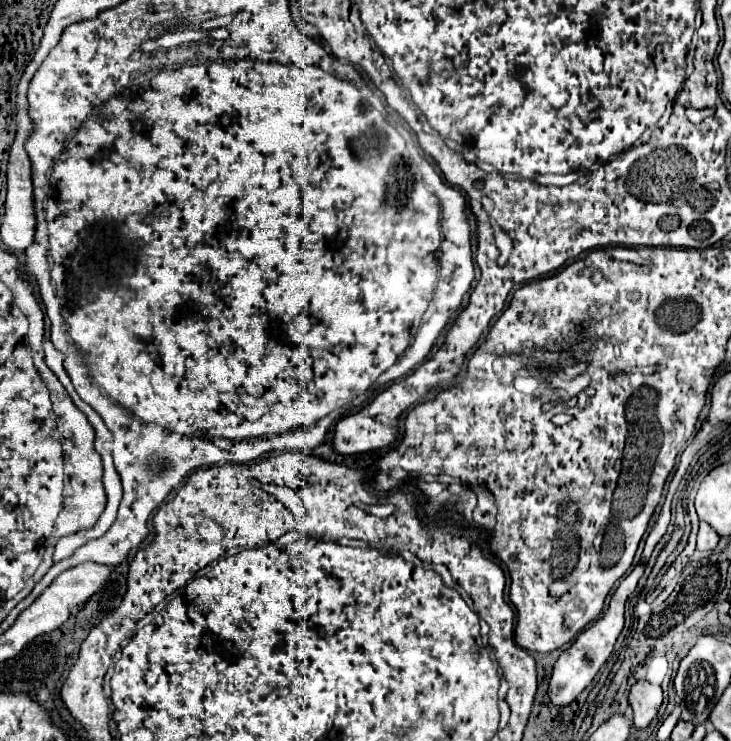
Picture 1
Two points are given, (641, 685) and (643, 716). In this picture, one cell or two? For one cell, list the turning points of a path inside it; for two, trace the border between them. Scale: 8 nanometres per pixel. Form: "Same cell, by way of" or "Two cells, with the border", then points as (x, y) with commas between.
Same cell, by way of (646, 701)

